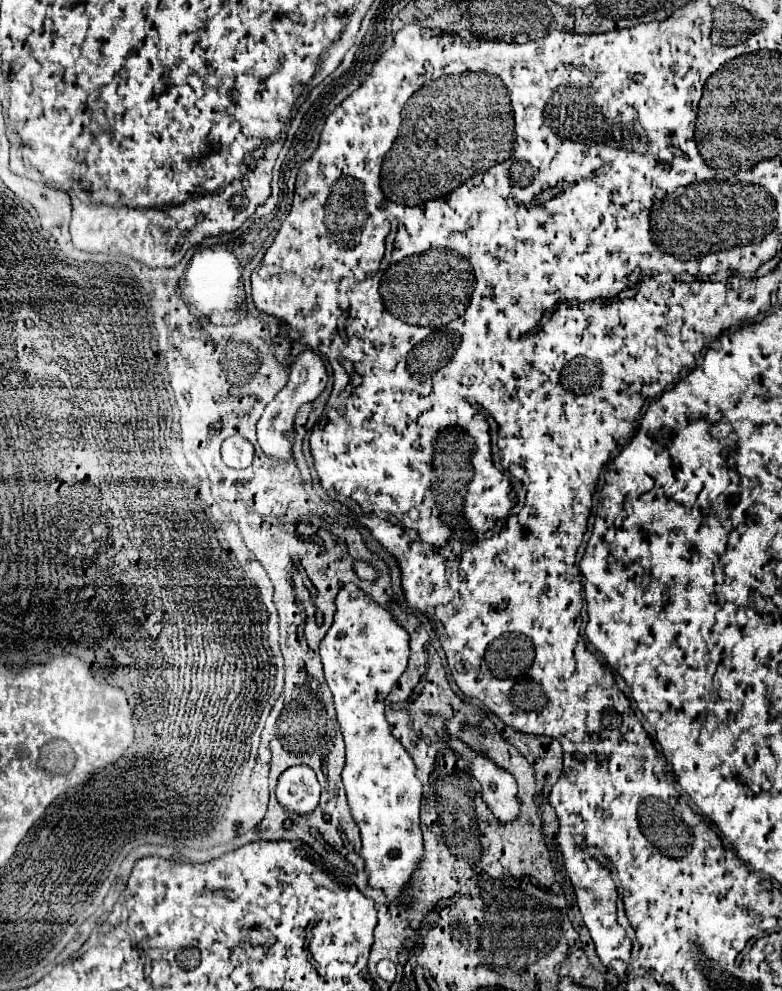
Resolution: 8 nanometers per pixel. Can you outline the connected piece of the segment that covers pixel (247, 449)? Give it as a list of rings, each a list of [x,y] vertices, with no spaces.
[[[228,437],[222,445],[222,461],[232,469],[246,469],[252,465],[254,447],[244,437]]]

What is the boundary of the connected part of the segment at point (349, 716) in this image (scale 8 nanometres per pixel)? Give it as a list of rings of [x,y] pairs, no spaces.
[[[346,583],[336,597],[336,615],[334,623],[328,629],[326,637],[320,641],[320,657],[324,665],[326,683],[334,695],[336,717],[340,723],[340,731],[346,743],[346,765],[342,771],[342,783],[346,787],[348,805],[356,825],[362,835],[360,855],[364,857],[364,871],[368,873],[368,885],[380,889],[388,901],[396,901],[410,909],[416,899],[408,895],[408,887],[412,883],[414,873],[418,871],[424,859],[424,843],[420,829],[420,799],[422,799],[422,783],[416,777],[416,765],[408,751],[400,745],[398,739],[392,737],[388,721],[384,717],[384,697],[394,687],[398,677],[404,673],[408,663],[408,633],[400,625],[396,625],[394,617],[370,601],[354,583]]]

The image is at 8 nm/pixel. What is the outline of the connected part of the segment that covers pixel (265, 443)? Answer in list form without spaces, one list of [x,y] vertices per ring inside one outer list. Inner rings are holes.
[[[304,351],[296,357],[294,365],[290,367],[290,379],[288,385],[274,397],[272,403],[268,403],[268,407],[264,409],[260,421],[258,421],[258,445],[262,447],[264,455],[270,459],[276,459],[280,463],[286,463],[292,459],[292,449],[294,449],[294,419],[298,409],[304,403],[314,401],[326,387],[328,375],[326,375],[326,367],[322,363],[322,359],[314,353],[314,351]]]

